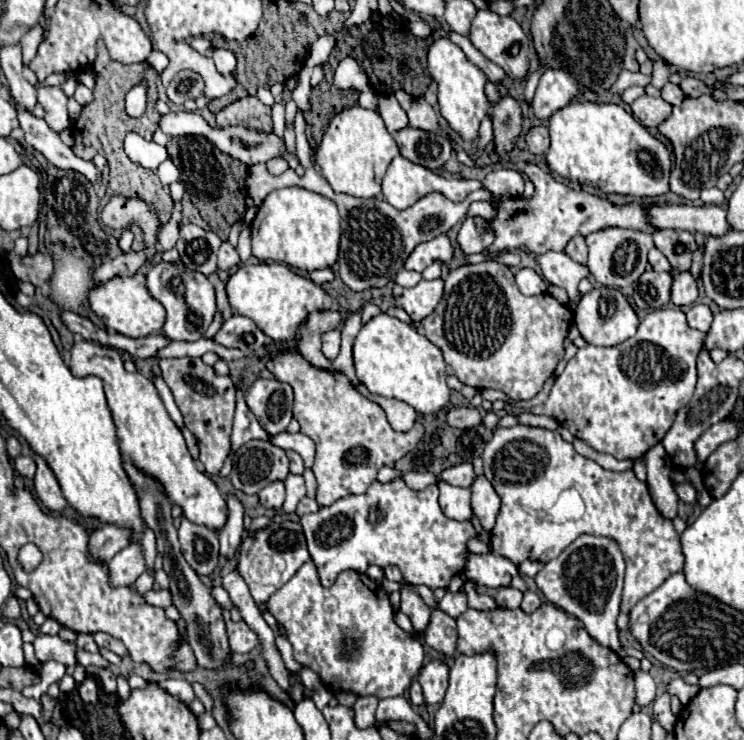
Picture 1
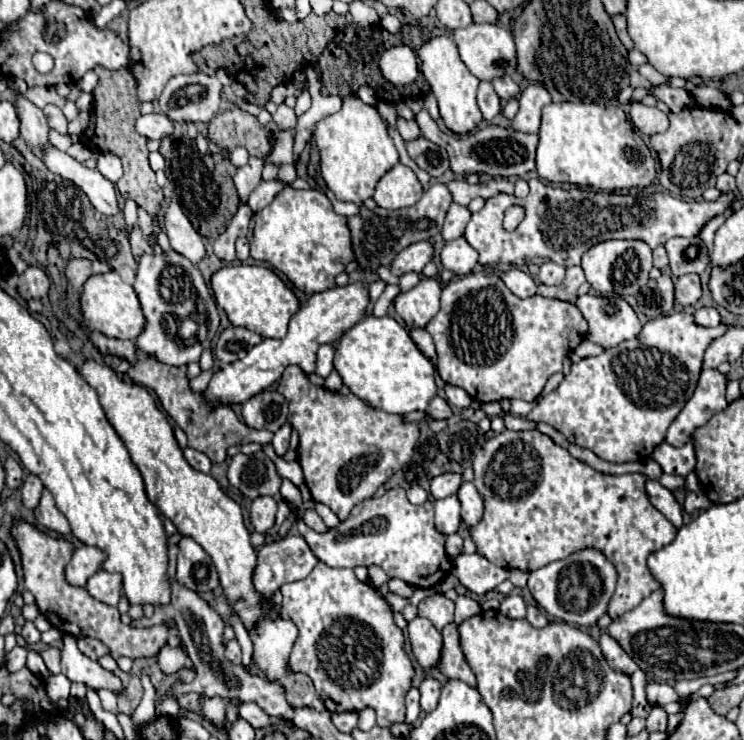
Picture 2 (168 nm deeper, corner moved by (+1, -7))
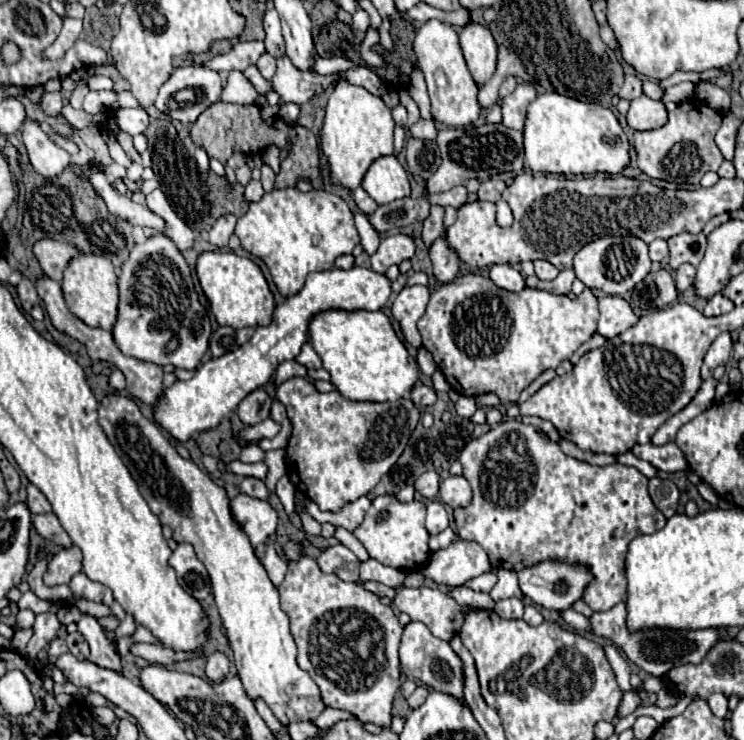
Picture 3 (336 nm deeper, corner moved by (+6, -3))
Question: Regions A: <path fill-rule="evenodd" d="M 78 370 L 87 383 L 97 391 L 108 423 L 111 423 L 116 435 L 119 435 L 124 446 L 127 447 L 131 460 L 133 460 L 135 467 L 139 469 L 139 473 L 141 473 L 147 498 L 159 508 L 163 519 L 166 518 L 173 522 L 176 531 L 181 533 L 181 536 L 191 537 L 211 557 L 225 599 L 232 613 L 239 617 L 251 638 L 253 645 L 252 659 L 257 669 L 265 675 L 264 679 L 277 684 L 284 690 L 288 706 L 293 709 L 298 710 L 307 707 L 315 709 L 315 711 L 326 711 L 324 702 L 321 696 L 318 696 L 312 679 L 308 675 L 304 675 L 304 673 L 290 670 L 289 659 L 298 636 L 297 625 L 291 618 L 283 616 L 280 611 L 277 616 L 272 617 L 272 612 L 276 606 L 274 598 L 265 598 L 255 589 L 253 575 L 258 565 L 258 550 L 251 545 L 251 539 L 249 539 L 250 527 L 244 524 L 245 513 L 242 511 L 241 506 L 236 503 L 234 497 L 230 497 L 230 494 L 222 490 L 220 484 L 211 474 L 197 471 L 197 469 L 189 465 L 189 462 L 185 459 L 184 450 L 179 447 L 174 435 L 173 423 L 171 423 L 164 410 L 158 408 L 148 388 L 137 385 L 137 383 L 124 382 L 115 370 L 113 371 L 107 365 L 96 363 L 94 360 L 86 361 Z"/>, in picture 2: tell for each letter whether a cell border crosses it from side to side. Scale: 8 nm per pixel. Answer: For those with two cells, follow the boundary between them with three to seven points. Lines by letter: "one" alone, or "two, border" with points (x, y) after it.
A: one

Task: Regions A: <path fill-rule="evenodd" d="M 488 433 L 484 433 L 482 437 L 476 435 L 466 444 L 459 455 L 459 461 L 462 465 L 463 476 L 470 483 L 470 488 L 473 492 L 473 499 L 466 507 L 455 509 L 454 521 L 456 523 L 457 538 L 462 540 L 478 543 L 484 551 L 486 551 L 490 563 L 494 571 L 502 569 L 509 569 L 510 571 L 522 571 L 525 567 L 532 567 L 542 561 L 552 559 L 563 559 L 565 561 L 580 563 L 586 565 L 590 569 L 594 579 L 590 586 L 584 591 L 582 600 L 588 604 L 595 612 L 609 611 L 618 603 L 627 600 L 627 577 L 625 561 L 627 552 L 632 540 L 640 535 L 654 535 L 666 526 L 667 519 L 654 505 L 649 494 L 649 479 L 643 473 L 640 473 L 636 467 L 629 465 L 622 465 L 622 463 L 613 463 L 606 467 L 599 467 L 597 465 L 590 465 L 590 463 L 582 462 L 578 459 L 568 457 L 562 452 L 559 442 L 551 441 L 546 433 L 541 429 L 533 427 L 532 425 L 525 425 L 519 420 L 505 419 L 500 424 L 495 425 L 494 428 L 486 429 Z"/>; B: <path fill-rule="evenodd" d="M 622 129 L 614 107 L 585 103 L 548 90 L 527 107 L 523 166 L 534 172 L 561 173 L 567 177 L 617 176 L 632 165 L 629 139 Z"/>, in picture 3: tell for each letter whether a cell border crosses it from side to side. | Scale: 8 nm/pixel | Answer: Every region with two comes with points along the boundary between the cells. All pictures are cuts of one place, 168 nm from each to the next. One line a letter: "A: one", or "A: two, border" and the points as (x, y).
A: one
B: one

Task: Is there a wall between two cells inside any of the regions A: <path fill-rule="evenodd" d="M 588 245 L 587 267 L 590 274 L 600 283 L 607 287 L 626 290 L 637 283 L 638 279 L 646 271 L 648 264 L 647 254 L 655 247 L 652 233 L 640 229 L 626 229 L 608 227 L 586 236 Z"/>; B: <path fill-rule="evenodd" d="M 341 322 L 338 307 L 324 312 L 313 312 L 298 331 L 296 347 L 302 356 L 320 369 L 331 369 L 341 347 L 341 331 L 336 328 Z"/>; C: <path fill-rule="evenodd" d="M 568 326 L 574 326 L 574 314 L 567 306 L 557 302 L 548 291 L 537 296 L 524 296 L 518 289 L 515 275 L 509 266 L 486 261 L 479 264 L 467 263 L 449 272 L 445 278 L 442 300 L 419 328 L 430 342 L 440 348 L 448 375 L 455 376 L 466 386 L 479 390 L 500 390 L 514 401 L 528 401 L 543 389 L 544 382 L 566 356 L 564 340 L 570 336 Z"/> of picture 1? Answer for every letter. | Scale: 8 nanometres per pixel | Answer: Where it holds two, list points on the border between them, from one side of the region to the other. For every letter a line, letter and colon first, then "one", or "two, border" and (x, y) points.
A: one
B: two, border (335, 329), (326, 331), (320, 337), (321, 351), (332, 361)
C: one

